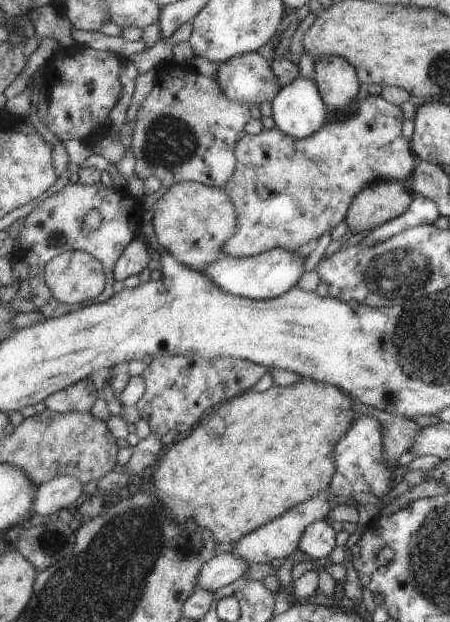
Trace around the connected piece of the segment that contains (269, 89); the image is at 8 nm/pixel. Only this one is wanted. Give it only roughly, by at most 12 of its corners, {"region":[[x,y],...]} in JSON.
{"region":[[248,52],[219,65],[230,99],[251,106],[279,90],[270,64]]}

